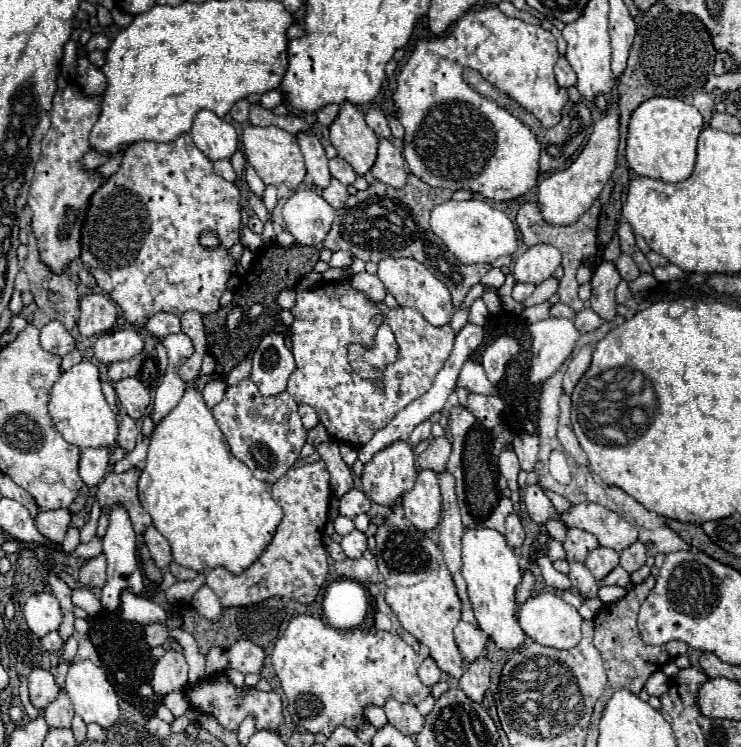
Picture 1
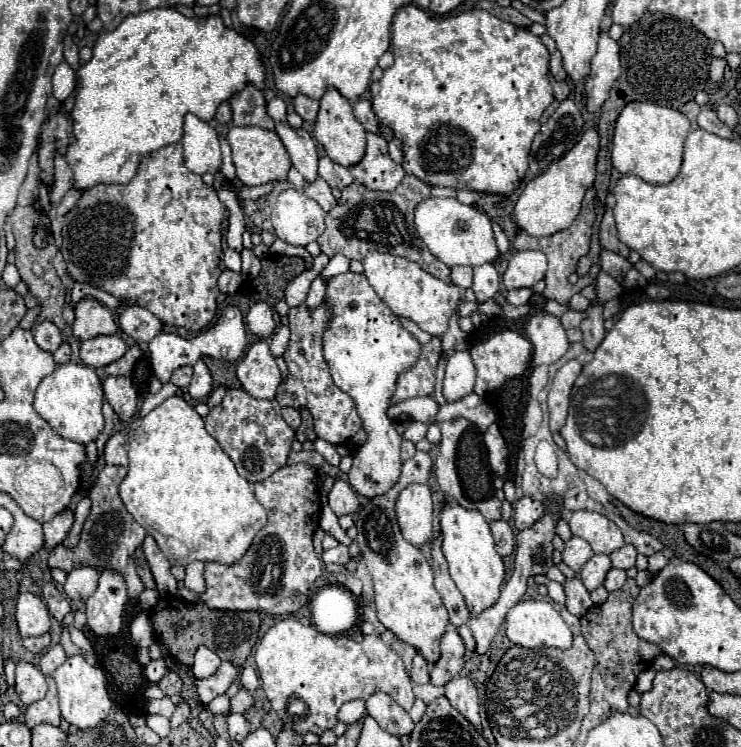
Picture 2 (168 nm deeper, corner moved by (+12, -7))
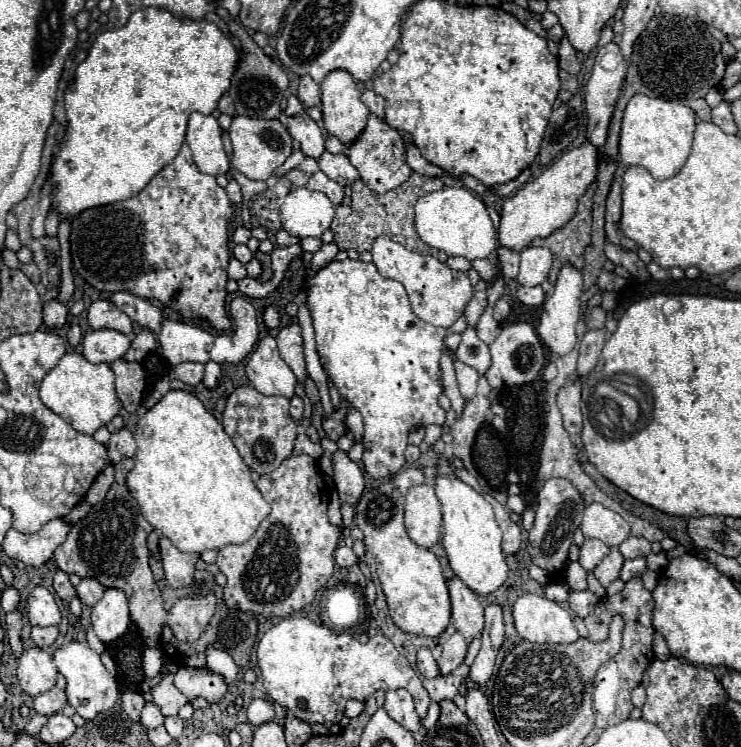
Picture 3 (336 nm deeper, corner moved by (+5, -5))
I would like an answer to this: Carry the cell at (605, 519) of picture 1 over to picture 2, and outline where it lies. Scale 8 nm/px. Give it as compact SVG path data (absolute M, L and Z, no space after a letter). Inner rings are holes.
M574 511L570 517L570 529L572 535L586 539L594 553L610 555L624 545L622 531L616 527L614 521L600 513Z

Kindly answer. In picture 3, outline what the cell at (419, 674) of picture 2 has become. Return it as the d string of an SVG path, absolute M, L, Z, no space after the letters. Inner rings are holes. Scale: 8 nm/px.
M421 647L417 651L417 669L423 677L437 677L439 675L439 667L437 667L429 647Z

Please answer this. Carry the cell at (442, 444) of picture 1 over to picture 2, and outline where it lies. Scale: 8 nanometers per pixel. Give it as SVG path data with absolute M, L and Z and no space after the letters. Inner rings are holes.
M416 451L416 455L402 463L400 481L380 497L368 499L358 513L356 519L356 541L360 545L362 559L374 581L374 603L380 623L390 629L398 639L416 647L422 657L434 665L440 659L440 637L448 627L448 611L432 585L432 569L418 547L408 543L396 523L394 501L410 483L428 483L432 475L432 459L424 451Z

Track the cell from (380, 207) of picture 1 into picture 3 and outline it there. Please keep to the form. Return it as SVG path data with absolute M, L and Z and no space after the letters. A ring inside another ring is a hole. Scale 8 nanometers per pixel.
M411 173L411 177L403 185L399 185L397 189L387 191L383 195L377 195L361 179L357 179L351 185L351 189L353 189L351 205L337 205L337 209L335 209L335 217L333 217L333 223L331 223L331 231L335 233L335 243L339 245L341 251L355 249L355 251L363 253L363 251L371 249L375 237L385 235L385 237L401 243L403 247L407 247L411 251L433 255L439 261L447 261L447 255L443 251L431 249L429 245L425 245L419 239L419 235L415 231L415 223L413 223L413 207L415 207L417 199L431 193L431 191L443 189L443 187L445 187L445 183L439 177L423 177L423 175Z

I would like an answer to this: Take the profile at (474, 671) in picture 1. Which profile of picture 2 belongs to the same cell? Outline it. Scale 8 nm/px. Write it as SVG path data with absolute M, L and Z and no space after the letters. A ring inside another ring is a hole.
M454 677L446 685L446 697L454 709L458 709L476 729L480 729L480 715L478 715L478 693L476 685L468 677Z

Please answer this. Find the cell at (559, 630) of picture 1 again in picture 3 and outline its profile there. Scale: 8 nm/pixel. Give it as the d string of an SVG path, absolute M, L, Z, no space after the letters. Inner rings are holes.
M521 595L511 613L517 633L531 643L573 643L579 639L567 609L543 595Z

